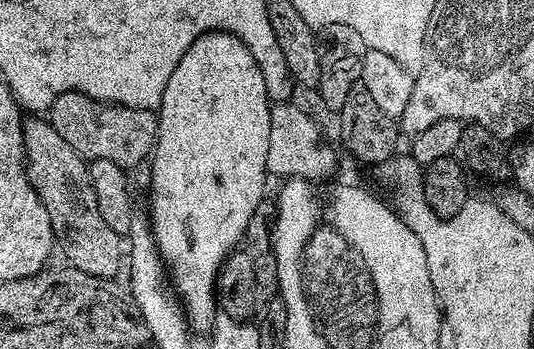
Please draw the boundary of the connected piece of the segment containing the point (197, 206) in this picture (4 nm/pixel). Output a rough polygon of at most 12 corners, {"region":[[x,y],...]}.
{"region":[[209,31],[164,85],[150,230],[191,332],[263,202],[272,100]]}

